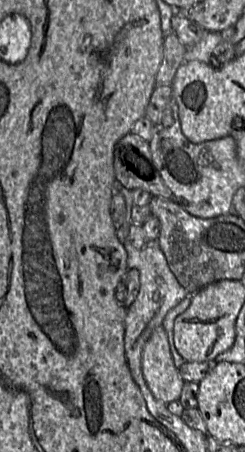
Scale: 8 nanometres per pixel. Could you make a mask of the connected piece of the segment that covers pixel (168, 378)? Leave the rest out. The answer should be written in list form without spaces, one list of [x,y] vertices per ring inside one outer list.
[[[162,325],[154,329],[144,345],[141,370],[156,400],[165,405],[179,400],[185,382],[174,364],[168,336]]]

